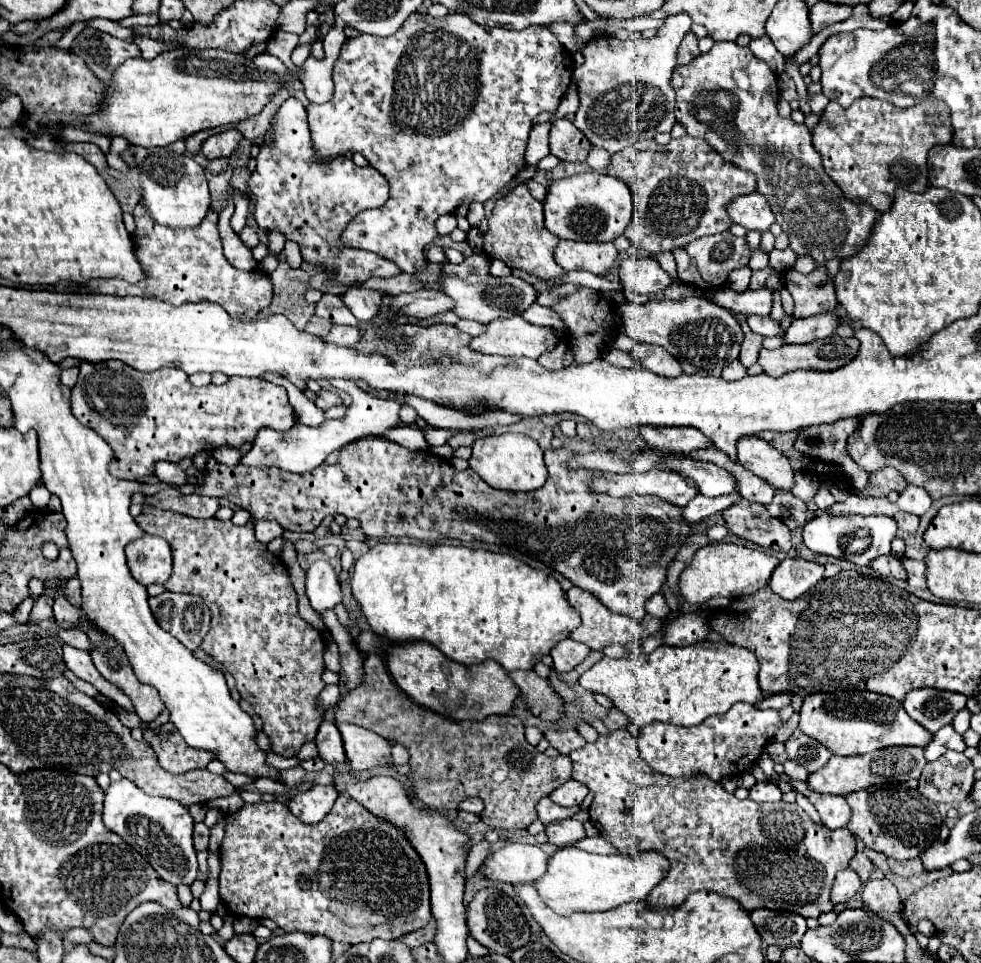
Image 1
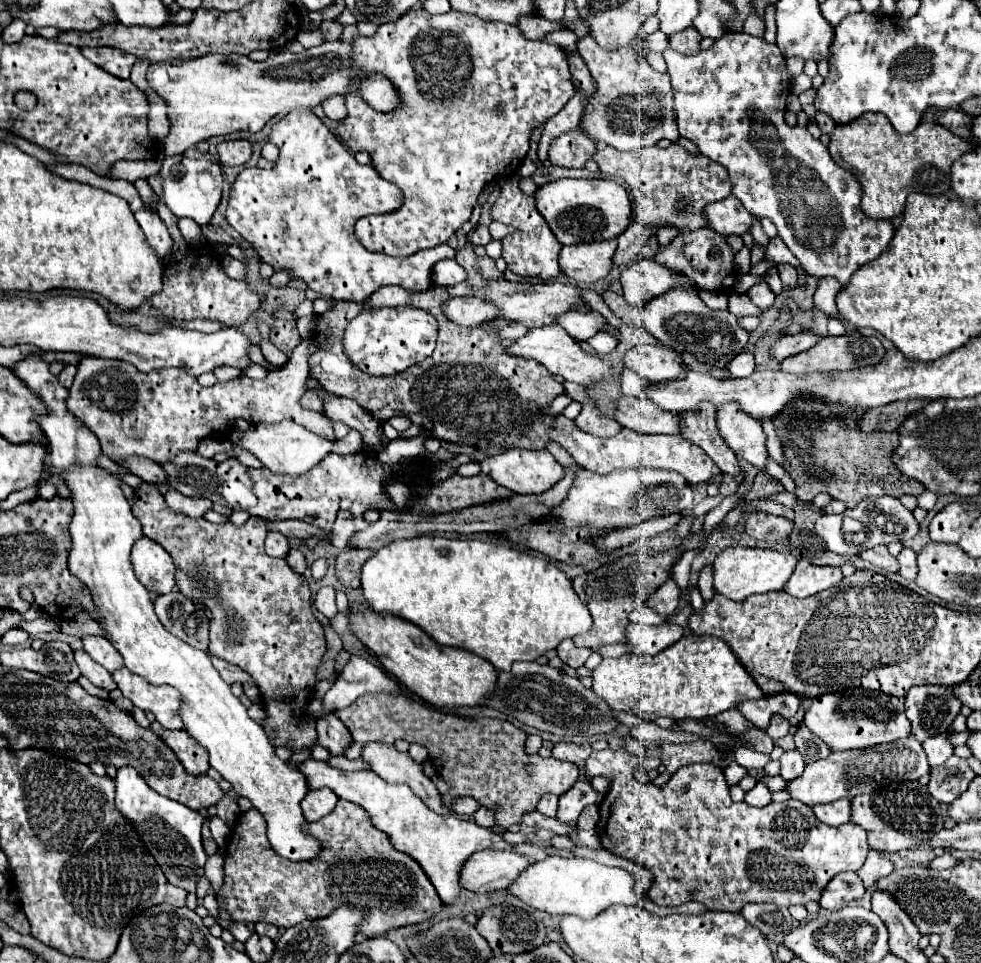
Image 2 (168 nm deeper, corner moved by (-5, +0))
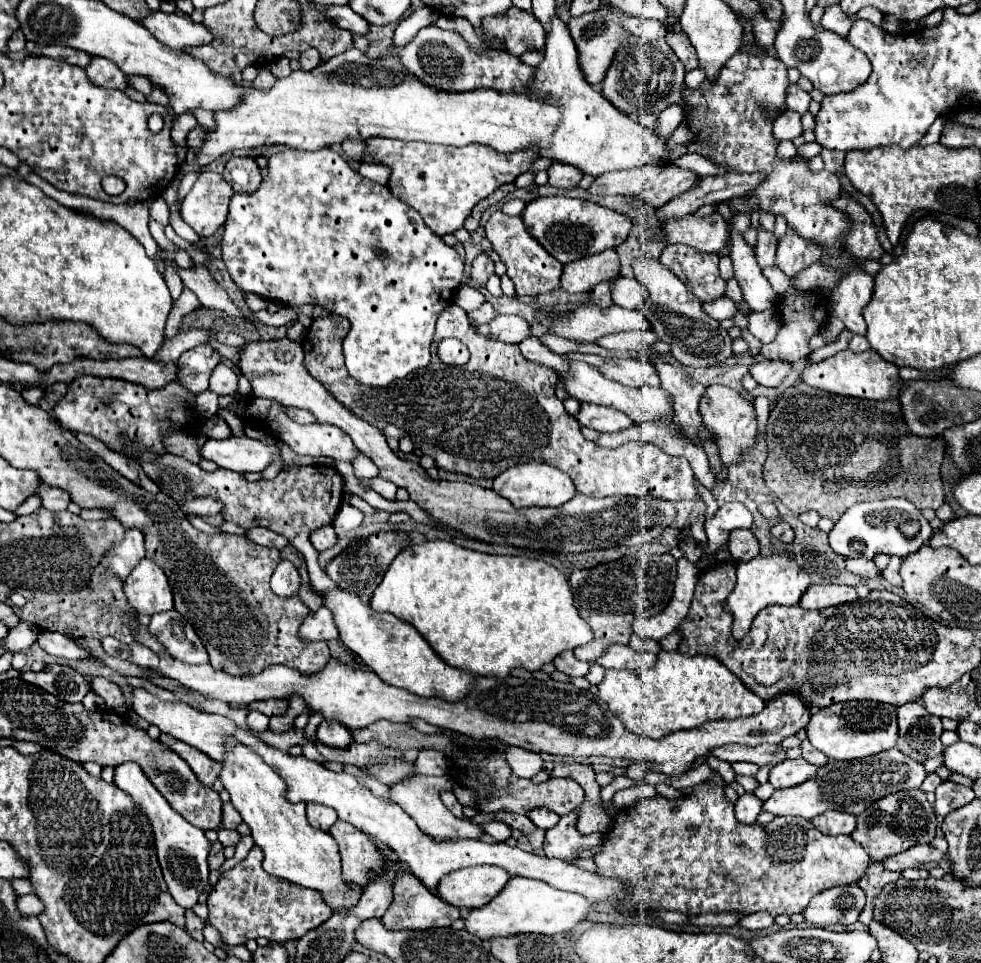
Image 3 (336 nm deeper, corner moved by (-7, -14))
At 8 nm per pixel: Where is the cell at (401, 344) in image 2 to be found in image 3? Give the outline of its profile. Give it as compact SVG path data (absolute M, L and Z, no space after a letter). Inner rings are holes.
M285 148L283 152L277 152L269 158L269 178L261 182L259 190L253 194L233 194L231 198L231 212L227 214L225 220L225 232L223 232L223 262L233 278L233 282L245 290L259 294L267 300L277 300L285 306L303 306L303 304L317 304L333 314L345 316L351 322L351 332L343 340L343 354L345 354L345 366L351 378L359 380L363 386L371 388L387 388L395 380L401 380L403 376L409 376L421 368L427 368L431 362L431 344L433 344L433 334L435 334L435 322L439 312L453 302L455 290L461 286L461 276L463 276L463 260L455 252L455 248L443 244L441 238L437 238L421 220L421 216L407 204L403 204L399 198L395 198L387 186L381 186L377 182L371 182L363 178L359 172L353 172L353 168L343 160L341 154L335 150L321 148L315 152L305 152L305 150L295 150L295 148ZM375 248L381 248L387 256L375 256Z

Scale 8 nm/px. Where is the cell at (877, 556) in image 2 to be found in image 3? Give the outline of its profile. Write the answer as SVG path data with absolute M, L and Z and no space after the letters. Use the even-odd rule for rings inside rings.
M846 558L845 564L847 569L857 576L862 578L875 578L875 576L881 576L881 570L875 568L873 560L863 558Z

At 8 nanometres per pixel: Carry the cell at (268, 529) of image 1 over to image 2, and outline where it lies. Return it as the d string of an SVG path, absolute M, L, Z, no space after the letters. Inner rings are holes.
M269 532L267 540L265 540L265 550L273 558L285 558L291 548L289 548L289 542L287 542L287 538L283 534Z

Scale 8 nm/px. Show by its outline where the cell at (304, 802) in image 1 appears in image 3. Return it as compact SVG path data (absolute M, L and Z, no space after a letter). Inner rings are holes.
M309 802L309 804L307 804L307 820L309 820L309 824L311 824L313 828L329 830L329 828L337 822L337 814L335 814L333 808L329 808L329 806Z

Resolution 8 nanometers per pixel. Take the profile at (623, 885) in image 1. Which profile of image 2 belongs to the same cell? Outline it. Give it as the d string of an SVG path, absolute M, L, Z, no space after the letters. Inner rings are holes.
M547 856L541 862L529 864L507 892L525 904L547 914L575 914L579 918L593 918L613 904L637 904L635 878L623 868L609 868L587 858L559 858Z

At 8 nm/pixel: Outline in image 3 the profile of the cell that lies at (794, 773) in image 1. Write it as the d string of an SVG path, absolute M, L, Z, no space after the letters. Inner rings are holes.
M803 758L783 760L781 764L773 766L773 770L769 774L769 782L771 782L773 788L791 788L791 786L803 784L815 772L817 772L817 768Z

